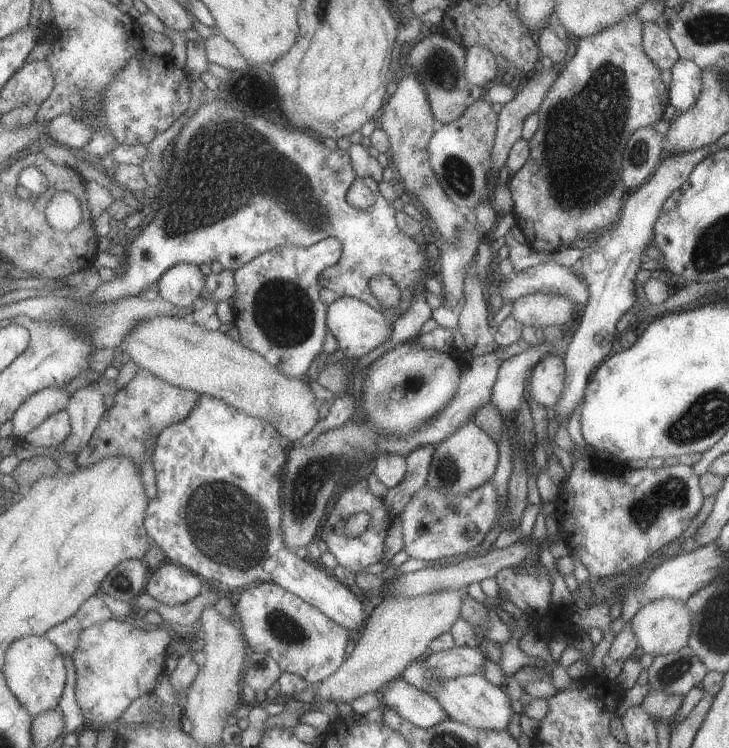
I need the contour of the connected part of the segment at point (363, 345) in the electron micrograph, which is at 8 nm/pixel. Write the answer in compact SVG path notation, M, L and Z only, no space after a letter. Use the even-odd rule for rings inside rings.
M342 297L329 305L329 327L346 356L346 362L352 365L356 360L374 352L382 343L389 341L395 333L395 326L384 314L369 302L354 298Z

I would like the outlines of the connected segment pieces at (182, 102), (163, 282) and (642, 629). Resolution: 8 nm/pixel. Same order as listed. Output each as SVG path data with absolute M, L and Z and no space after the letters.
M148 50L135 56L126 70L118 73L116 82L107 90L106 102L100 118L113 130L120 144L138 146L154 142L160 134L172 130L172 126L182 118L184 112L192 106L192 80L186 70L178 68L170 56L158 56Z
M180 263L159 281L160 297L176 306L192 308L205 295L209 277L194 263Z
M668 597L649 601L640 605L638 612L631 619L629 624L636 635L638 646L642 646L645 653L654 657L680 650L688 644L693 614L685 602Z

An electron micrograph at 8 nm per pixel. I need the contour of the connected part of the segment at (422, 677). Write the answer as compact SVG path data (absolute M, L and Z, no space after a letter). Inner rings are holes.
M424 658L413 662L403 676L420 690L432 693L432 696L435 696L442 703L442 706L453 719L469 724L471 727L506 731L512 722L512 716L515 713L512 698L507 690L496 686L494 682L490 682L482 673L479 675L462 675L451 679L437 679L437 674L429 669L426 658Z

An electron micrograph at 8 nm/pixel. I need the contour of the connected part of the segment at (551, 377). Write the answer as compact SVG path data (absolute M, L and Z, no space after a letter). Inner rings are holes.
M559 352L549 354L548 358L540 361L533 370L530 378L530 395L542 406L554 411L563 396L564 380L567 380L567 370L564 370L564 358Z

